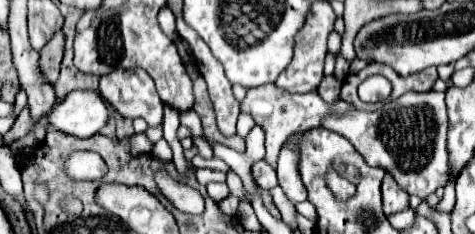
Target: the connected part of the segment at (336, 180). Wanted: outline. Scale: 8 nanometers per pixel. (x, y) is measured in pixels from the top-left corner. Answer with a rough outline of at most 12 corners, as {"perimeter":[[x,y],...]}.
{"perimeter":[[334,166],[326,174],[328,188],[338,202],[354,196],[354,184],[342,178]]}

